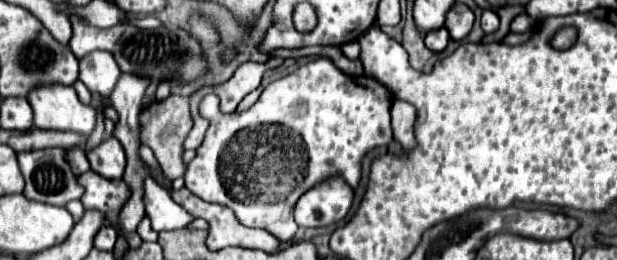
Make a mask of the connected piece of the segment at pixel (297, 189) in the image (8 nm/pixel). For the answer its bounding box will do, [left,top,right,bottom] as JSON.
[184,57,392,241]

